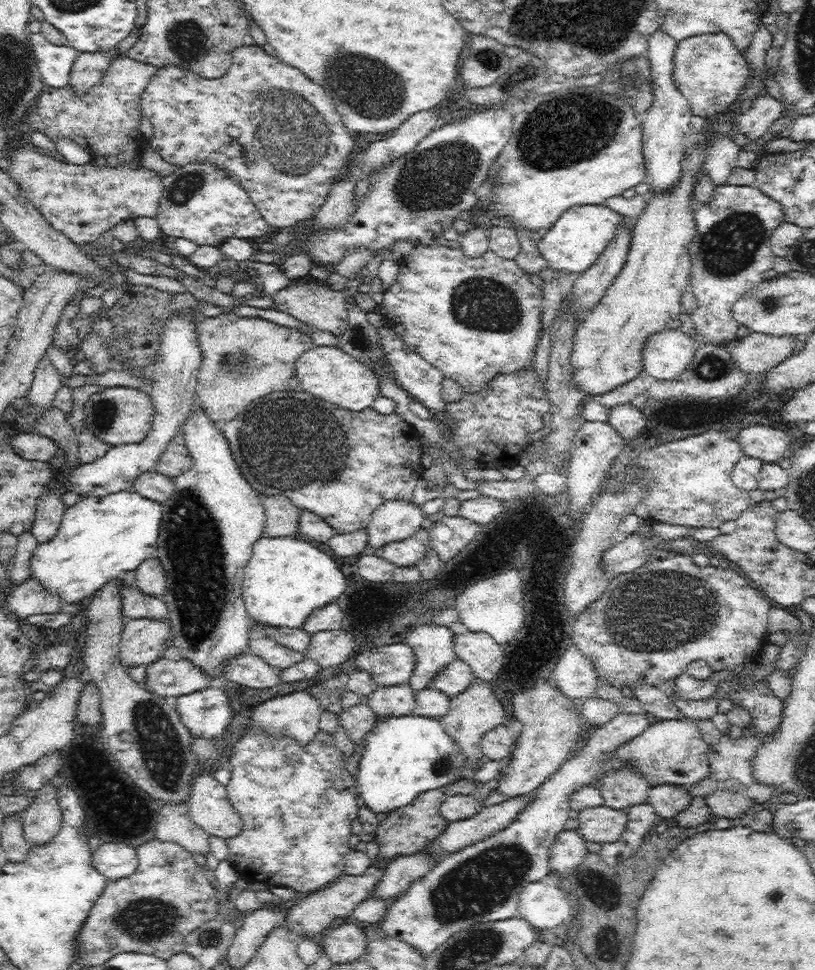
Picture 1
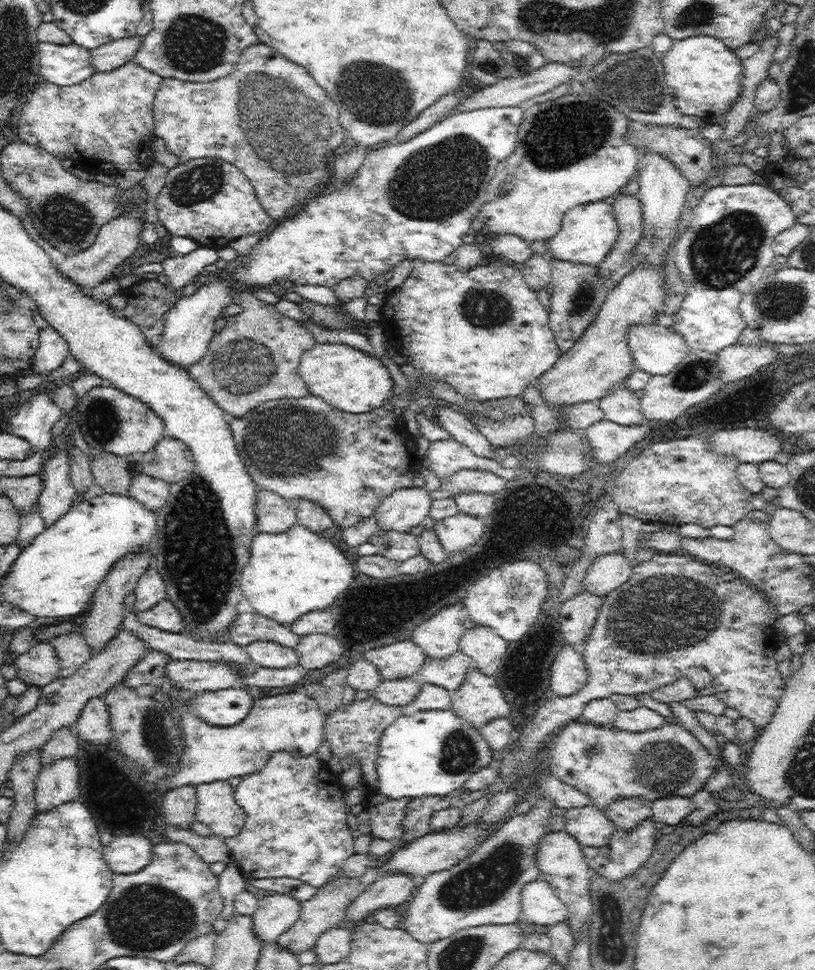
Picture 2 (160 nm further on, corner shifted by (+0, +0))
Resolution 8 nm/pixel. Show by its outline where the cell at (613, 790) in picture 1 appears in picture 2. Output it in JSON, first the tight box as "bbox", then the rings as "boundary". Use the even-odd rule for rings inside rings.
{"bbox":[603,796,653,830],"boundary":[[[634,796],[633,798],[618,798],[618,800],[614,800],[614,802],[603,811],[610,817],[610,820],[618,830],[632,830],[632,828],[636,828],[642,820],[651,818],[653,814],[651,801],[640,798],[639,796]]]}

